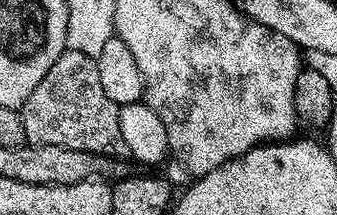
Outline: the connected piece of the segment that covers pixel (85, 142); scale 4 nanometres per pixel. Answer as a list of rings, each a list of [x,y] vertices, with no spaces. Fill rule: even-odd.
[[[67,49],[52,67],[48,67],[48,75],[36,83],[36,91],[28,95],[20,112],[29,144],[110,155],[115,152],[114,148],[119,148],[122,140],[119,108],[103,90],[97,60],[75,49]]]

